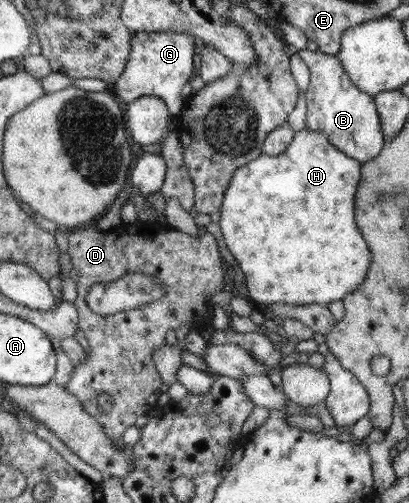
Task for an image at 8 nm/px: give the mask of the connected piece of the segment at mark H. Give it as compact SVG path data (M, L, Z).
M303 128L294 133L292 142L278 156L262 154L235 170L222 198L218 223L228 250L244 273L254 305L327 306L343 300L364 283L372 265L372 253L354 217L361 166L361 162L330 144L323 132Z

